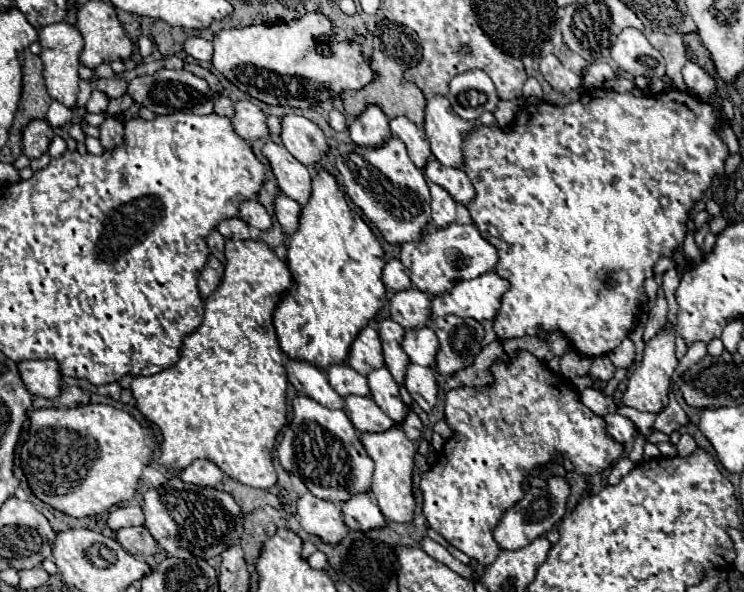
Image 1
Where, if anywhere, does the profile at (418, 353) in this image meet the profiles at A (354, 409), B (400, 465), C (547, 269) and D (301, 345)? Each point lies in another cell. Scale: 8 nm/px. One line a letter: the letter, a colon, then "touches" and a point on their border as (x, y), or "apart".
A: apart
B: apart
C: apart
D: apart

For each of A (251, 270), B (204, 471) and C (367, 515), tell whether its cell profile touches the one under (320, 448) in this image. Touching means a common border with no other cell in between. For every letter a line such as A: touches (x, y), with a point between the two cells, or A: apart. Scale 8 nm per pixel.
A: touches (284, 427)
B: apart
C: touches (355, 494)

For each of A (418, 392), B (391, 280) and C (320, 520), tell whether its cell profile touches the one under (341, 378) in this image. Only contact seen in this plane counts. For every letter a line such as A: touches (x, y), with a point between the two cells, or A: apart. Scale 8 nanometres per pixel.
A: apart
B: apart
C: apart

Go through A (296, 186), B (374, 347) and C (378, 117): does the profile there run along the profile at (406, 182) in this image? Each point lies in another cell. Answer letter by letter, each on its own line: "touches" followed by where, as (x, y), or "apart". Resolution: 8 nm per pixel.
A: apart
B: apart
C: touches (371, 148)

